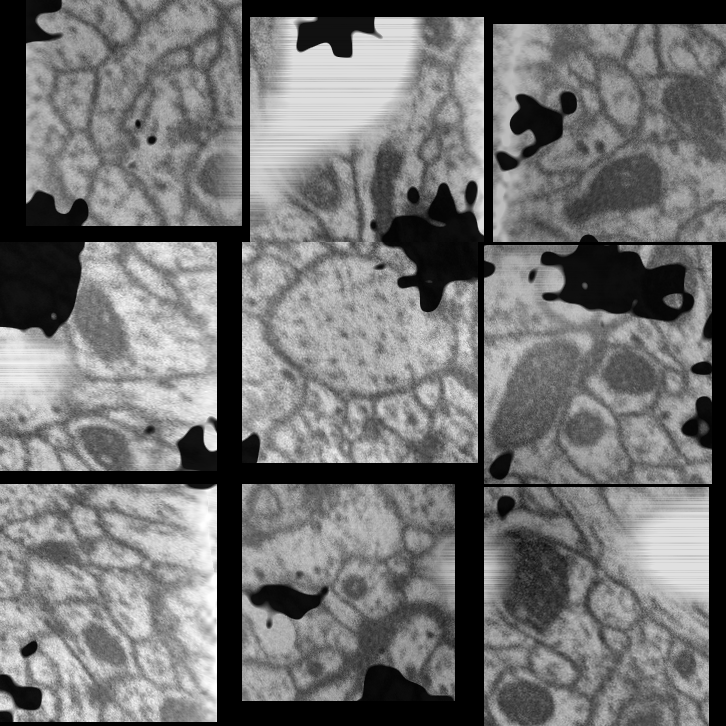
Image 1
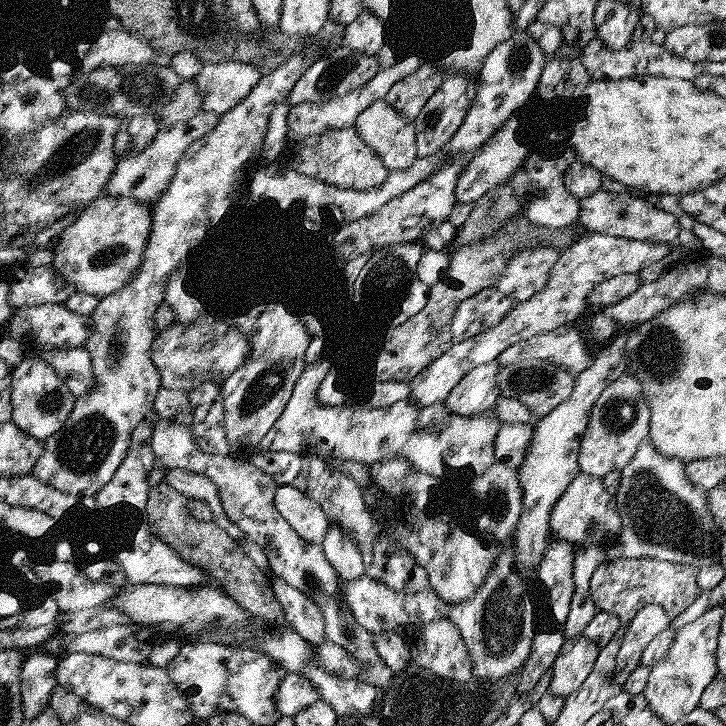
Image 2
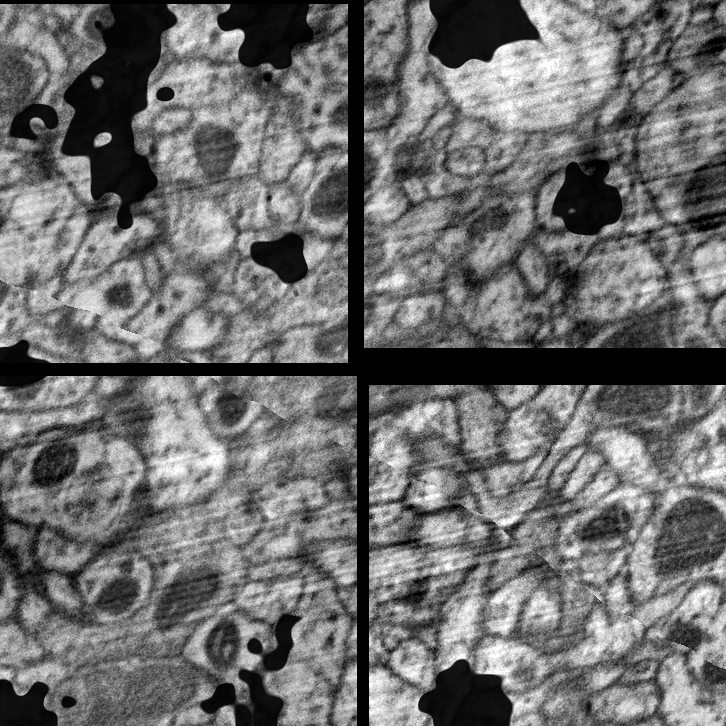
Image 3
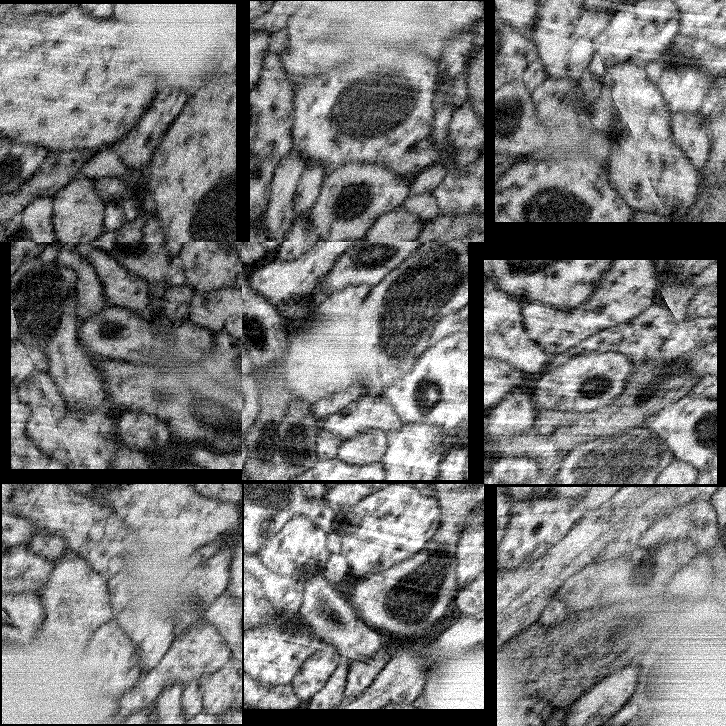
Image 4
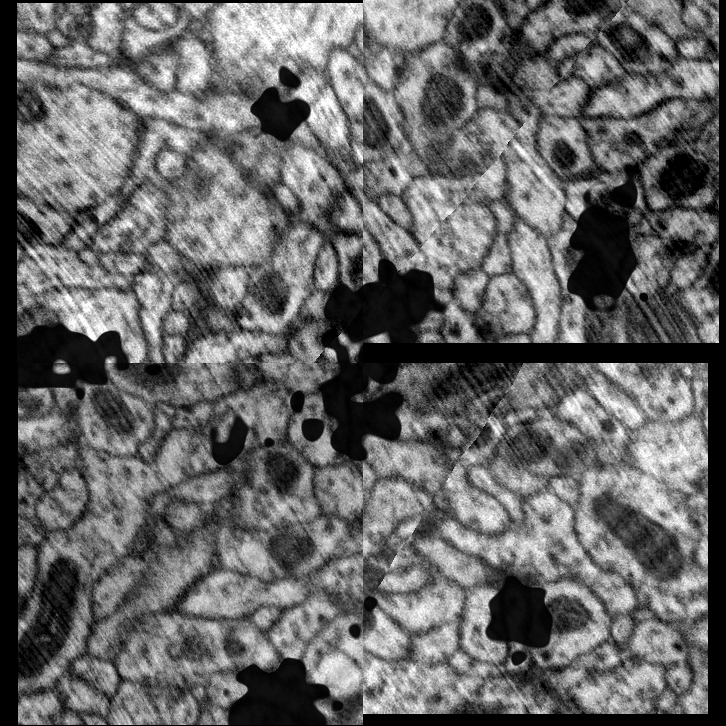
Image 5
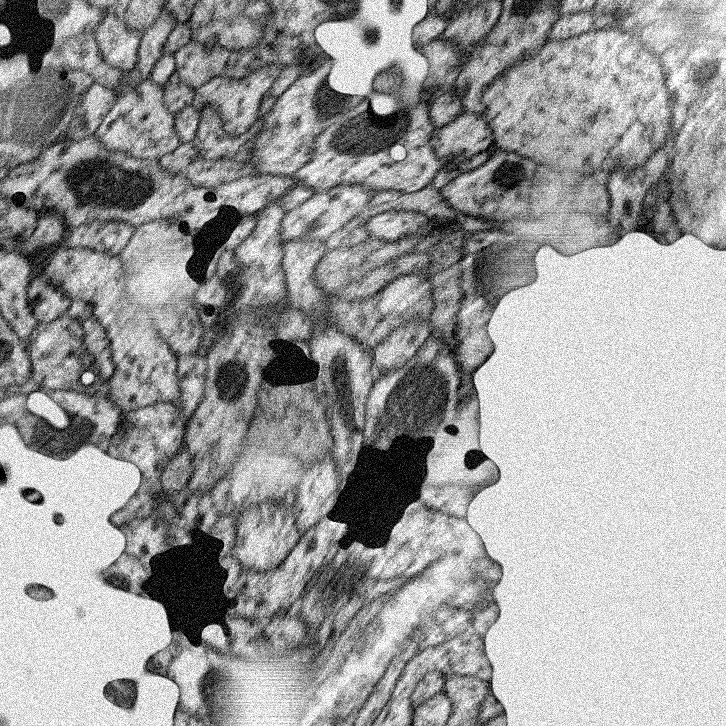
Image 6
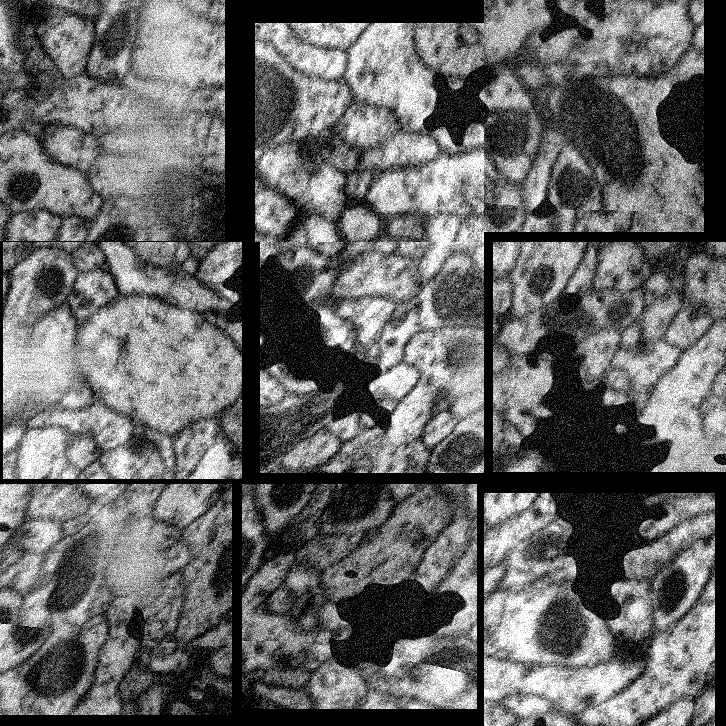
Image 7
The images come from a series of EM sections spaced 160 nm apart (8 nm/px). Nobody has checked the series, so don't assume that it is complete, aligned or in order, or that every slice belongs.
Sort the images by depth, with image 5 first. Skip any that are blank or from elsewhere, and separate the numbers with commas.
5, 2, 7, 1, 6, 4, 3

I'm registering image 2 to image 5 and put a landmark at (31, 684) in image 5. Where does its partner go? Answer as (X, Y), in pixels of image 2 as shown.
(368, 692)

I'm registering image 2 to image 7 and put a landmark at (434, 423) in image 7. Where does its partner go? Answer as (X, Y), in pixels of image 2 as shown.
(633, 665)

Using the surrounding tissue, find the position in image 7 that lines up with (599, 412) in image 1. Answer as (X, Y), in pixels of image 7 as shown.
(561, 180)

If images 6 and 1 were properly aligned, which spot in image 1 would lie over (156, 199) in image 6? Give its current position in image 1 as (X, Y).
(554, 224)

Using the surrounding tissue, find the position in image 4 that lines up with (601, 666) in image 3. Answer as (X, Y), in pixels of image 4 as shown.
(307, 388)

